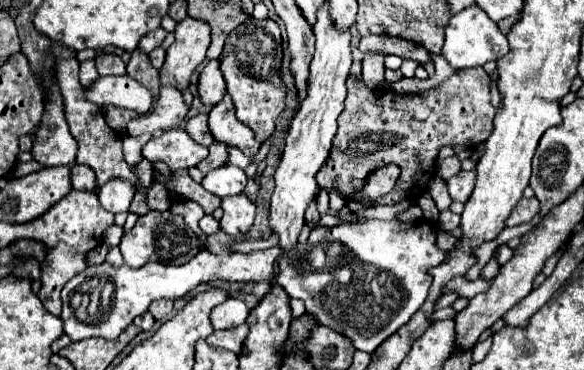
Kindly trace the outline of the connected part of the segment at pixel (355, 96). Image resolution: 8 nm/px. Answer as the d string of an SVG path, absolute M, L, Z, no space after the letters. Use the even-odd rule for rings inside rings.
M483 68L455 72L439 86L423 92L397 94L391 88L373 92L363 84L361 76L349 76L347 90L345 110L337 118L339 130L325 164L317 172L317 186L327 192L335 190L345 200L353 196L363 206L391 206L401 200L417 200L435 174L435 160L441 146L479 146L489 138L497 112L489 102L489 76ZM385 164L397 164L401 168L393 192L377 200L361 200L357 192L365 186L369 172Z

